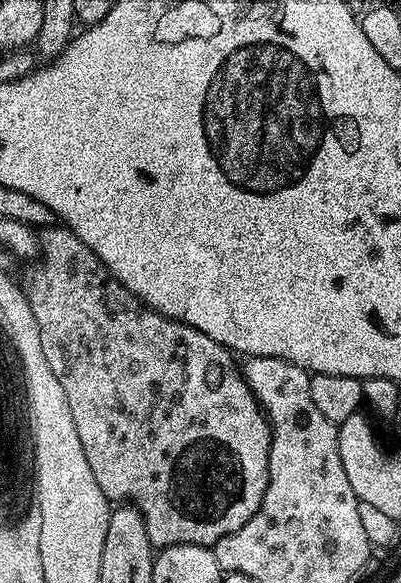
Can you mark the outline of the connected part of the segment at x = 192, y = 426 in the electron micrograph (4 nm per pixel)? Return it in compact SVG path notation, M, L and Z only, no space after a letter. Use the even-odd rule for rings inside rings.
M53 223L39 230L40 256L31 262L32 265L24 273L22 288L30 303L30 311L34 311L34 323L38 323L38 339L42 339L42 355L46 355L46 363L50 363L50 371L54 371L54 379L62 383L62 391L66 395L66 403L70 403L70 415L74 415L74 431L78 431L78 440L82 443L82 451L86 455L86 463L90 463L90 472L98 482L98 487L108 496L109 502L135 505L146 525L146 535L153 547L165 545L215 545L218 539L230 535L242 527L258 511L262 503L262 495L268 486L268 464L270 463L270 443L272 429L255 395L246 383L241 366L232 350L219 345L210 335L198 331L181 321L163 317L155 309L149 309L140 298L135 297L121 281L113 279L104 268L98 255L74 235L63 224Z

